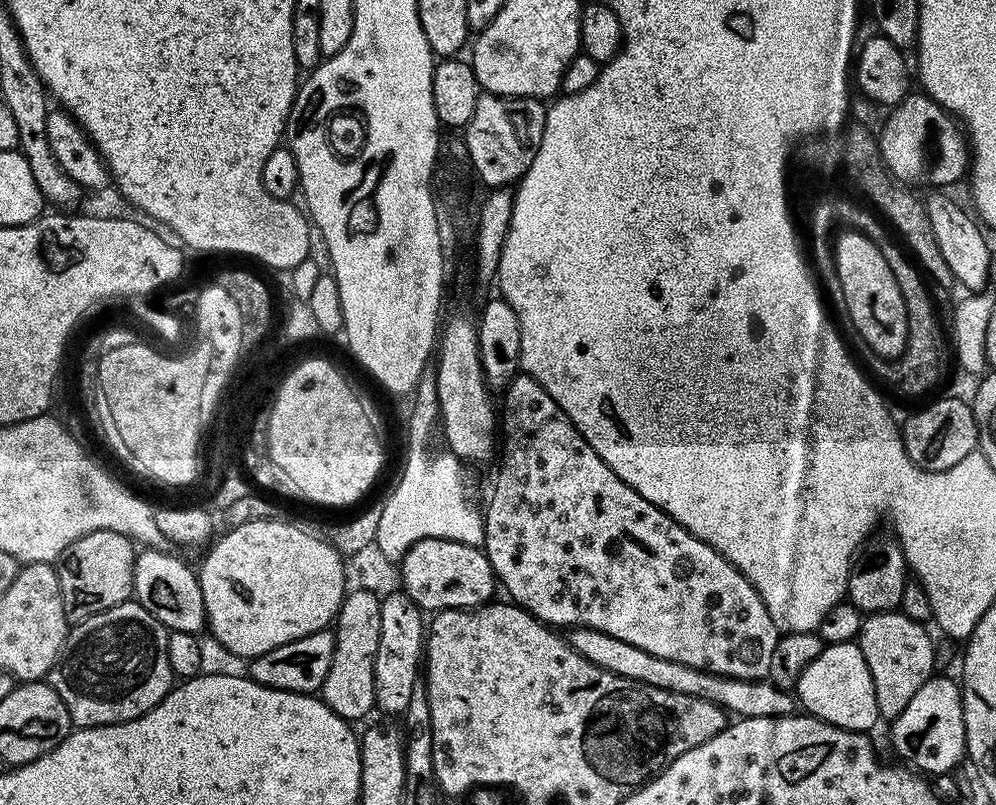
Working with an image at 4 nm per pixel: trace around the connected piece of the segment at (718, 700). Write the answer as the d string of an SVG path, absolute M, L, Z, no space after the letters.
M573 627L569 632L572 633L567 633L566 639L572 645L572 649L582 654L582 658L594 662L594 666L610 670L610 674L618 674L620 677L654 686L656 689L670 690L671 693L700 697L719 705L729 713L736 713L734 715L740 718L787 716L795 711L795 697L769 681L738 680L714 675L694 666L686 666L682 662L670 662L666 658L646 654L646 650L638 650L638 646L630 646L630 642L622 642L622 638L614 638L614 634L606 634L602 630Z

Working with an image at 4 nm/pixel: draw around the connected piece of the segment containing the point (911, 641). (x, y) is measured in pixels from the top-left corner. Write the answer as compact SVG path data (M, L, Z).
M874 612L865 615L858 643L866 666L874 678L874 698L878 702L881 721L891 722L910 706L910 698L937 671L936 648L925 625L914 622L905 612Z

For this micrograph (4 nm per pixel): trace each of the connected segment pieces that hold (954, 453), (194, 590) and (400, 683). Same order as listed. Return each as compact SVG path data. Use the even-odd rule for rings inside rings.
M956 396L936 400L933 404L926 405L921 412L914 413L902 424L902 435L910 462L928 472L945 472L950 470L950 466L958 466L958 462L976 450L980 442L971 403L967 399L959 400Z
M143 549L136 557L133 591L137 603L149 610L168 631L199 635L207 625L205 599L197 573L163 549Z
M403 590L381 599L382 635L378 638L378 658L374 658L376 708L384 712L404 712L416 692L416 675L422 672L422 655L426 643L426 616Z

